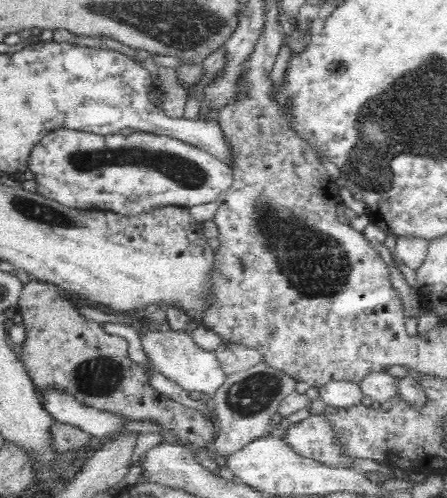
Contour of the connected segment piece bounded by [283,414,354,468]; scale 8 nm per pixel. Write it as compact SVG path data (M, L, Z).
M311 414L302 422L293 424L283 439L306 458L315 458L328 466L353 466L354 459L340 451L340 445L334 441L334 431L330 429L330 421L324 415Z

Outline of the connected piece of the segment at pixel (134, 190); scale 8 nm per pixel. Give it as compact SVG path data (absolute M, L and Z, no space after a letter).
M56 130L56 132L50 132L48 136L44 136L40 142L32 149L29 158L29 170L30 175L35 179L38 185L38 194L51 198L60 204L72 208L84 208L88 211L93 210L112 210L116 214L140 214L140 212L150 212L154 208L160 206L196 206L198 204L206 204L208 202L214 202L216 197L226 192L234 182L234 173L230 164L226 164L216 157L208 154L206 151L196 148L186 141L172 138L171 136L157 135L154 133L136 131L136 134L132 133L130 136L122 136L122 133L100 135L80 130Z

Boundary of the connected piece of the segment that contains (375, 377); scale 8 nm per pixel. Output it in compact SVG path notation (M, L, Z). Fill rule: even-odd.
M386 371L370 372L364 377L359 386L366 401L386 406L398 397L397 379Z

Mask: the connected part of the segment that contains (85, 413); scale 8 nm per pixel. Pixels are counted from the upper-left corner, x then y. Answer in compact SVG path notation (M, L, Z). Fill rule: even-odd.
M46 387L38 390L38 396L53 420L77 426L101 440L126 431L123 425L128 419L122 415L86 406L62 389Z

